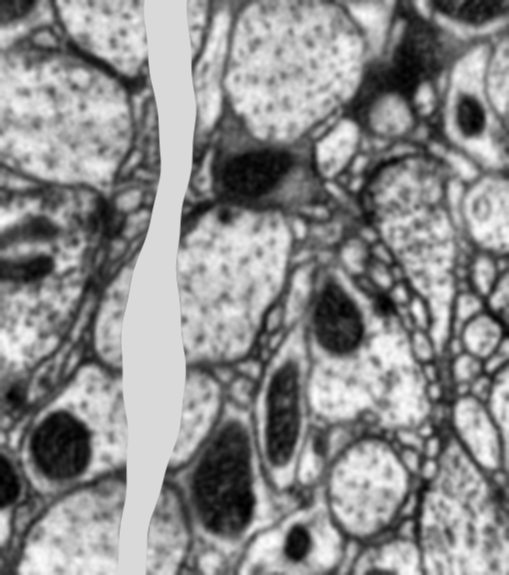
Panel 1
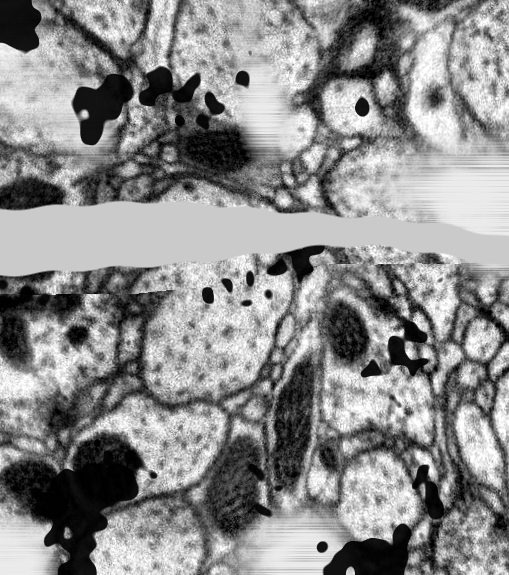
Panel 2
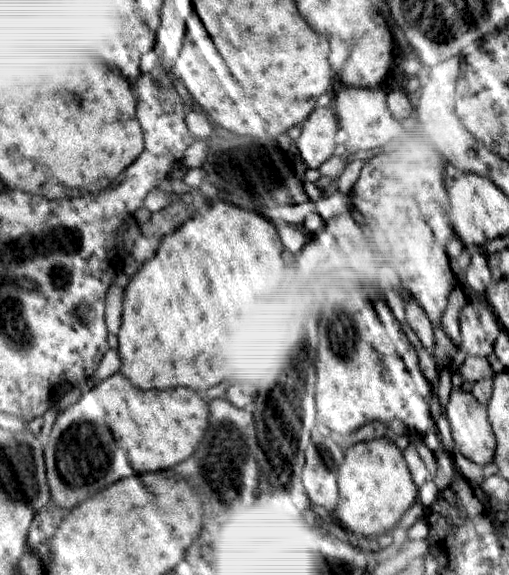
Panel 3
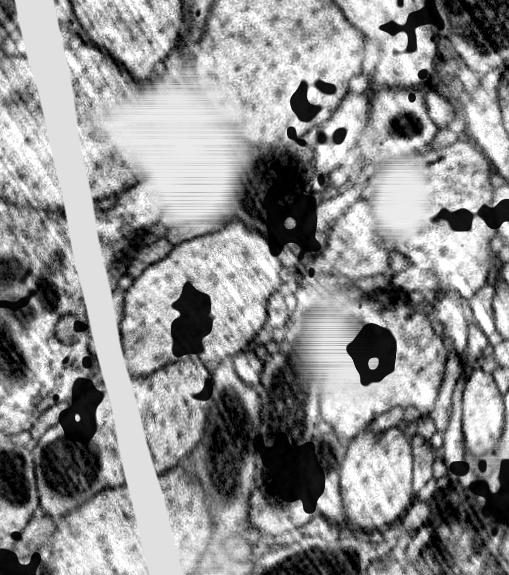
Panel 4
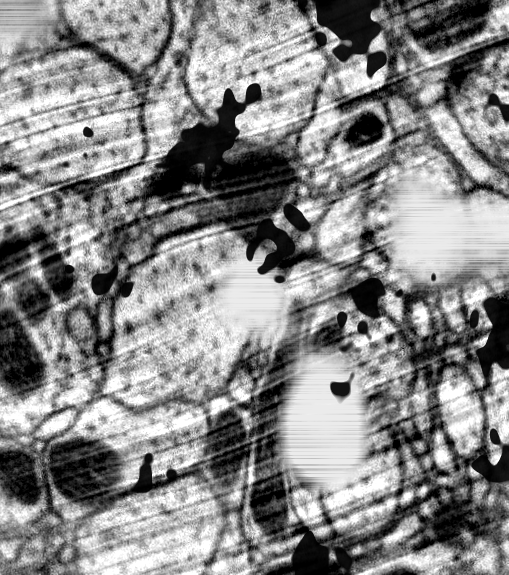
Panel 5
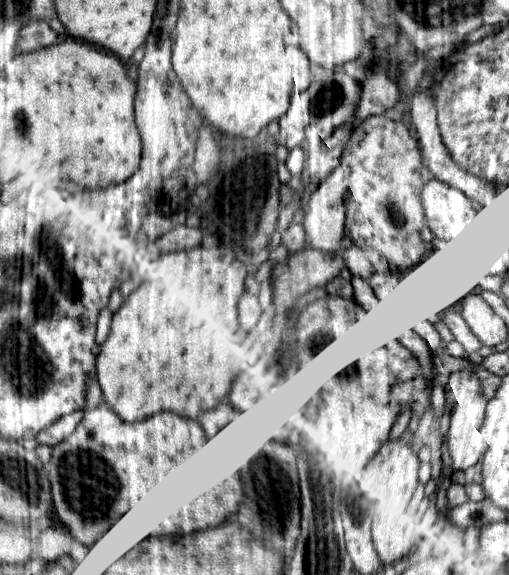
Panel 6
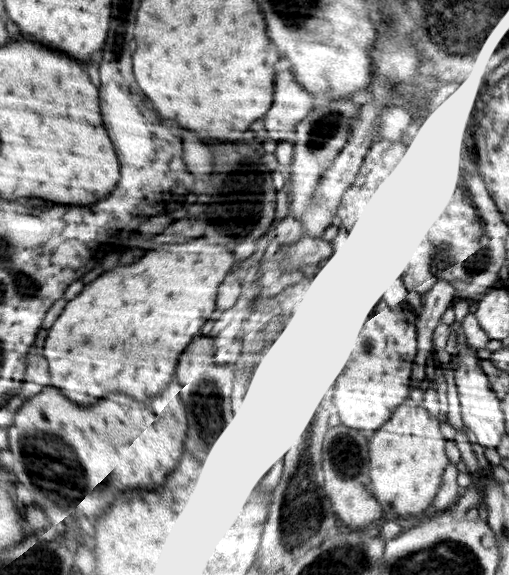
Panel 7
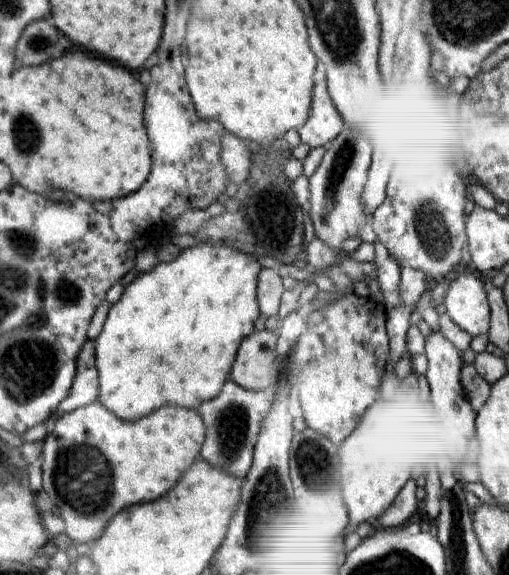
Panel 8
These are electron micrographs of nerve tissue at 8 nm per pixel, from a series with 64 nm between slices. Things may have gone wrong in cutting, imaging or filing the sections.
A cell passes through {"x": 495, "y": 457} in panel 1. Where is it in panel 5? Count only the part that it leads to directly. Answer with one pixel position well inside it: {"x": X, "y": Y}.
{"x": 462, "y": 410}

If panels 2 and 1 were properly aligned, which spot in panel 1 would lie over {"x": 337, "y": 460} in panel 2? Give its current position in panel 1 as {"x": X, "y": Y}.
{"x": 327, "y": 449}

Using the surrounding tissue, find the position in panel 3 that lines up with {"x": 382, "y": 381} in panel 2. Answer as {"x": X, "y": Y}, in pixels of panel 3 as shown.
{"x": 378, "y": 379}

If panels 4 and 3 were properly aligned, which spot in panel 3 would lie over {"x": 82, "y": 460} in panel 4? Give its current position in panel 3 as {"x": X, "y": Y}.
{"x": 95, "y": 455}

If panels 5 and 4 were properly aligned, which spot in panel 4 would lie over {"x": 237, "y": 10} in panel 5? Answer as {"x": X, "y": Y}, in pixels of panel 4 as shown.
{"x": 252, "y": 4}

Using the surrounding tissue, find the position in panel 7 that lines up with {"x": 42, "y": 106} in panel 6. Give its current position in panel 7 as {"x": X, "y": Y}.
{"x": 3, "y": 113}

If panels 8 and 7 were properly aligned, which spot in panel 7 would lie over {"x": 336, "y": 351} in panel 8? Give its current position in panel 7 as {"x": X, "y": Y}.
{"x": 369, "y": 348}

